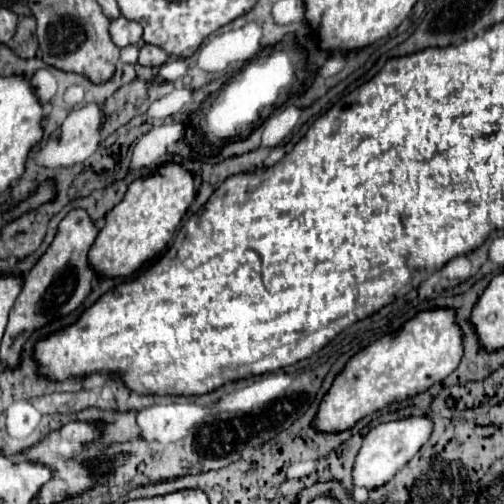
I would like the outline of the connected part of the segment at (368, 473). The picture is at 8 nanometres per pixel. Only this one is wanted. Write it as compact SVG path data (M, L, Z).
M425 416L405 418L405 420L395 420L395 422L375 426L365 436L363 446L355 458L353 484L365 490L377 490L385 486L397 472L401 472L409 464L409 460L417 454L417 450L427 442L431 430L433 430L433 424Z

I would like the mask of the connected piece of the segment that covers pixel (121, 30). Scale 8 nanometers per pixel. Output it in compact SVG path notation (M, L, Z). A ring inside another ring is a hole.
M123 16L113 20L111 26L109 26L109 32L111 32L111 40L119 46L119 48L125 48L129 44L137 44L141 34L143 34L143 28L141 24L137 22L131 22L131 20L125 20Z

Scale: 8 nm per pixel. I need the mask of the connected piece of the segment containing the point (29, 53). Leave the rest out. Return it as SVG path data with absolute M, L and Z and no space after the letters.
M27 16L19 20L17 32L9 46L21 58L33 58L37 52L37 36L35 36L35 18Z

